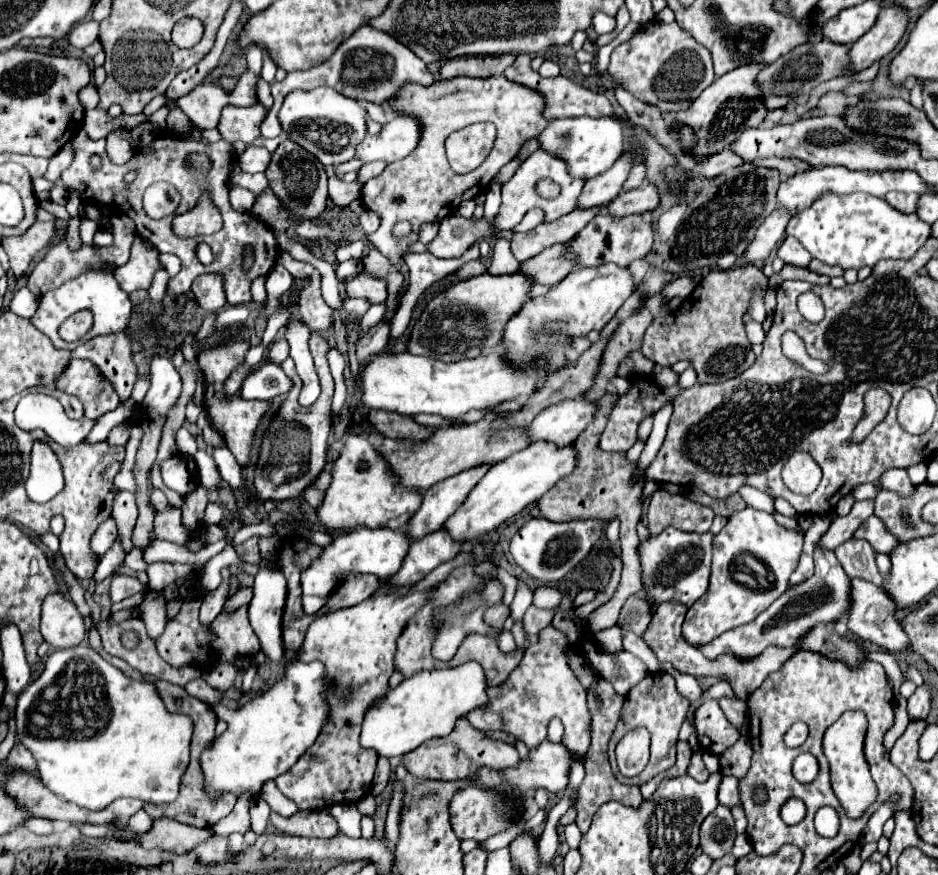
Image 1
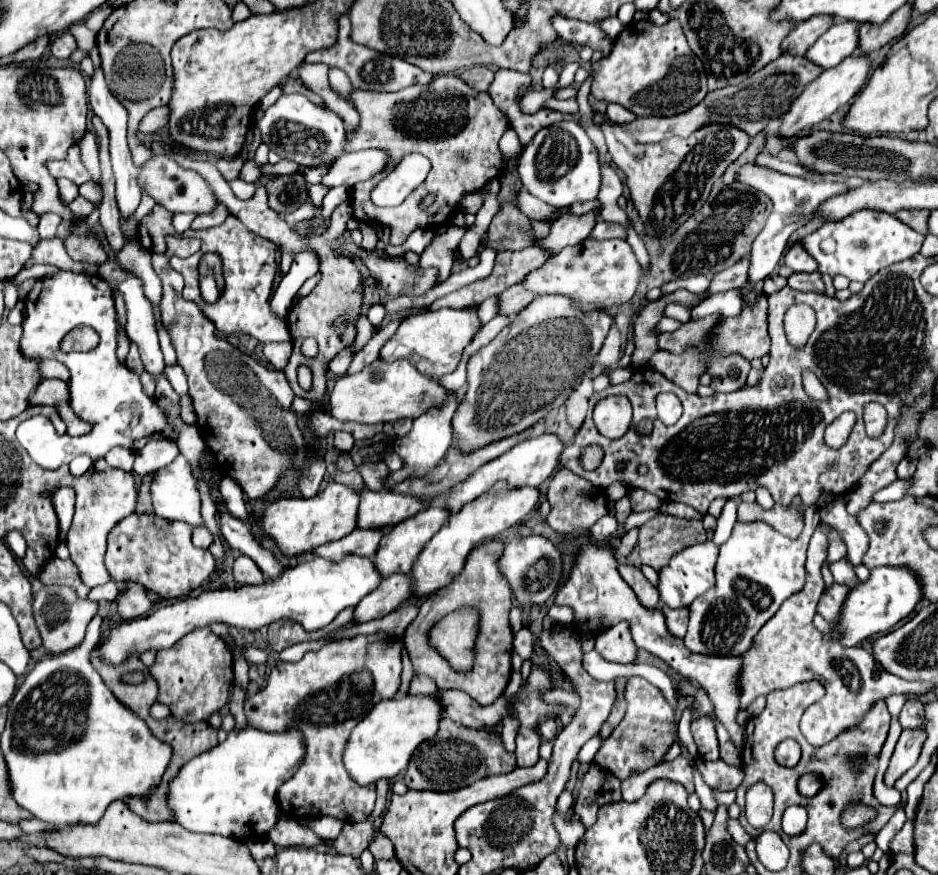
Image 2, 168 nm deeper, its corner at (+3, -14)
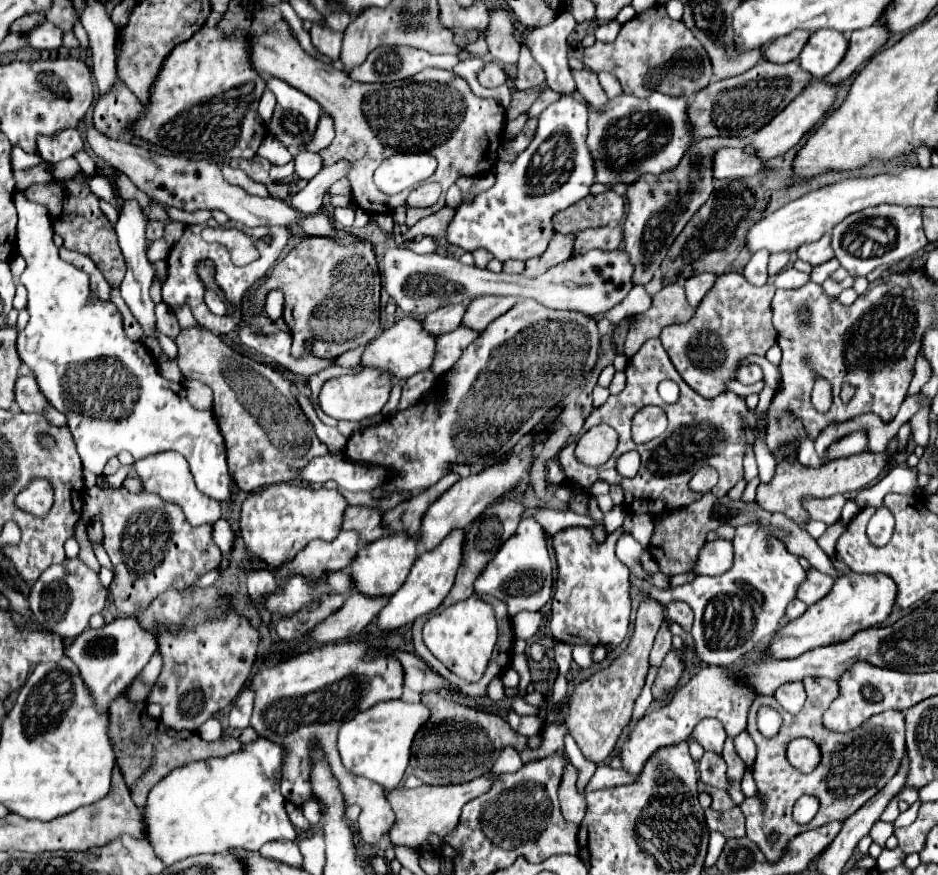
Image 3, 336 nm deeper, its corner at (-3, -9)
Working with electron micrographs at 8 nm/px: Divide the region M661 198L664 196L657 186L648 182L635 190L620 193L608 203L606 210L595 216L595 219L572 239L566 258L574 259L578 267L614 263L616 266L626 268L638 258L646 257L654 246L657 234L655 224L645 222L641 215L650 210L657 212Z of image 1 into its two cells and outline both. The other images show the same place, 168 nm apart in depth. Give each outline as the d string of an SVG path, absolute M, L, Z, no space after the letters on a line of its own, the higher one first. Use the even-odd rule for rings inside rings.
M647 182L642 187L617 195L617 198L608 203L606 211L618 218L630 216L630 214L643 214L650 210L657 212L661 198L664 196L657 186Z
M604 210L576 238L570 242L570 248L566 252L566 258L574 259L578 267L599 266L614 263L616 266L626 268L630 264L646 257L657 239L655 224L645 222L642 214L630 214L630 216L612 216Z

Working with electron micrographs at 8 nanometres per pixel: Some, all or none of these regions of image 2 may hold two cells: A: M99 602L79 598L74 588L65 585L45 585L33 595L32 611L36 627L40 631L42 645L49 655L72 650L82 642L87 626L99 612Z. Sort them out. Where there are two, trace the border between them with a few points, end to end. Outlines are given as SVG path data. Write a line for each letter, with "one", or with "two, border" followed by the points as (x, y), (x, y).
A: one

